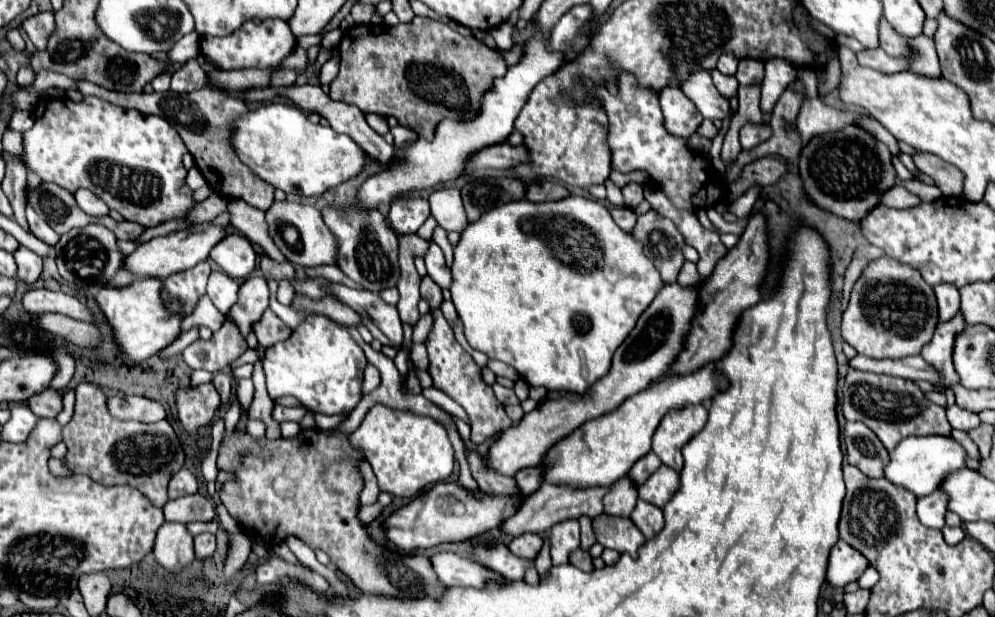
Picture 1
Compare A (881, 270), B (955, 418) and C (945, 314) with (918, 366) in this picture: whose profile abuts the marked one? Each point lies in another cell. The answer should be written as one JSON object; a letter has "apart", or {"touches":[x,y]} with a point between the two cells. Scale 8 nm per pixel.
{"A":{"touches":[887,357]},"B":"apart","C":"apart"}

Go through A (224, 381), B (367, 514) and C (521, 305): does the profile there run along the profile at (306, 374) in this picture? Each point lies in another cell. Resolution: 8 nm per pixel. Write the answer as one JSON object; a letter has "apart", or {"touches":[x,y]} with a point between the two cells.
{"A":"apart","B":"apart","C":"apart"}

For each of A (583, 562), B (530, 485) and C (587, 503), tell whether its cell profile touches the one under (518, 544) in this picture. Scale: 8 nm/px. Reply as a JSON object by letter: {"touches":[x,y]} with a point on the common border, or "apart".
{"A":"apart","B":"apart","C":{"touches":[529,532]}}

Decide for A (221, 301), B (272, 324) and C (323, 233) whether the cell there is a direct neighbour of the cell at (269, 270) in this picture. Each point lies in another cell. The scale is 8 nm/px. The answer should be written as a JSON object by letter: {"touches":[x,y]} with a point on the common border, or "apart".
{"A":"apart","B":"apart","C":{"touches":[289,261]}}

